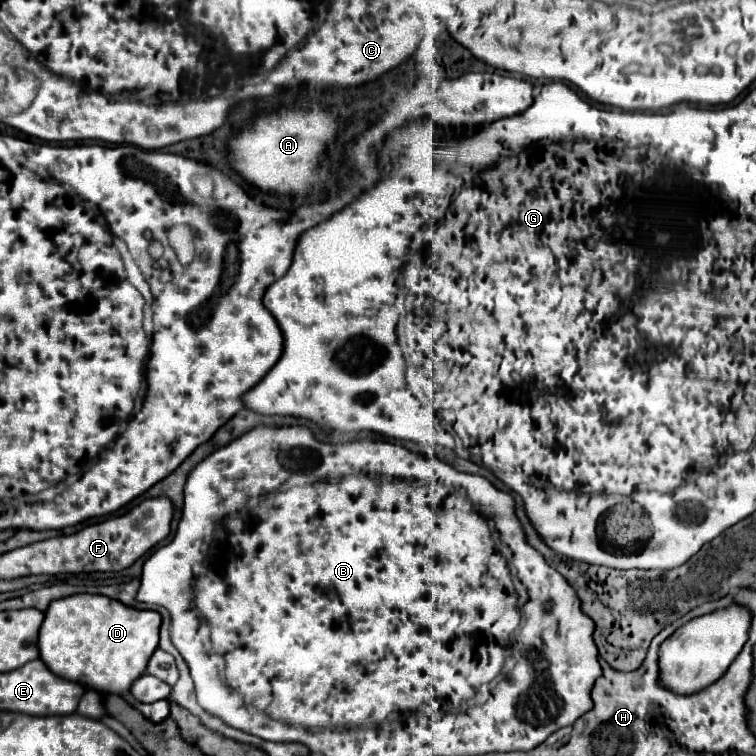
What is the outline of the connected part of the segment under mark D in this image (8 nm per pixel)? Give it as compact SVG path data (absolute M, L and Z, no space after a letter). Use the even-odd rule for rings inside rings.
M100 594L66 596L54 600L46 610L38 638L40 660L56 676L86 688L108 694L126 694L132 682L144 674L150 656L158 648L158 630L158 612L136 610Z

